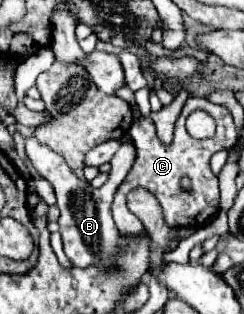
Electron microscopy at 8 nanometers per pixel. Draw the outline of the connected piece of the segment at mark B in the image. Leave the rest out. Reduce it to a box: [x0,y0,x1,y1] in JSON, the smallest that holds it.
[25,136,135,272]

